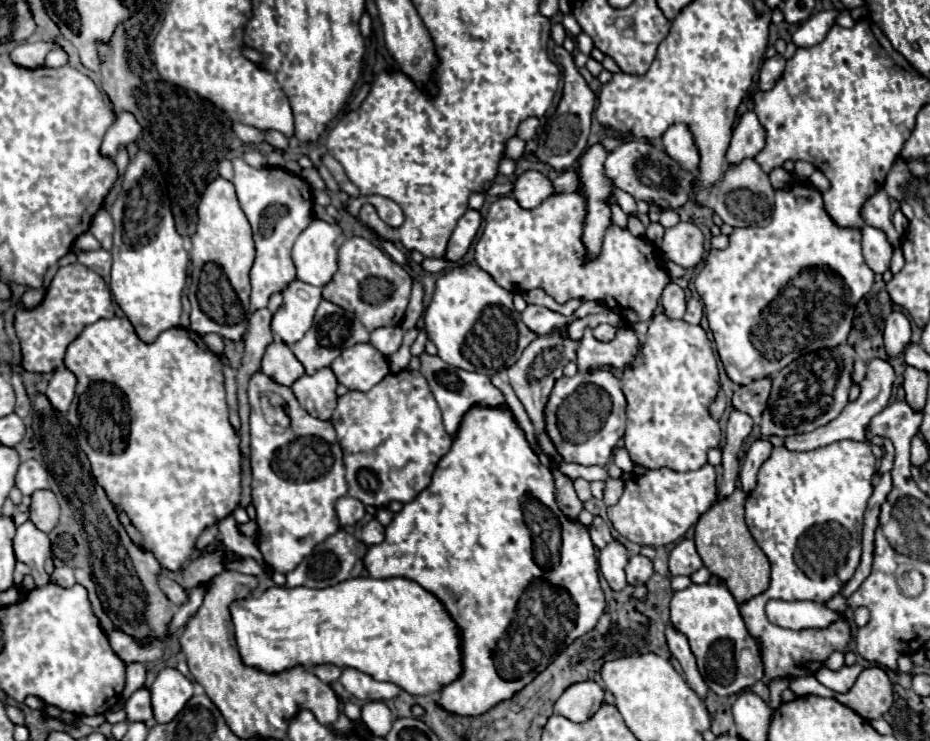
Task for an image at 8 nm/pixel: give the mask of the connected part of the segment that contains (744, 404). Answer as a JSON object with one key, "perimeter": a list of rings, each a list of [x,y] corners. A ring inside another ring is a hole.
{"perimeter":[[[763,378],[763,380],[755,380],[747,386],[737,386],[733,392],[733,408],[739,412],[749,414],[755,422],[761,420],[761,414],[767,406],[767,398],[769,398],[769,390],[771,390],[771,380]]]}

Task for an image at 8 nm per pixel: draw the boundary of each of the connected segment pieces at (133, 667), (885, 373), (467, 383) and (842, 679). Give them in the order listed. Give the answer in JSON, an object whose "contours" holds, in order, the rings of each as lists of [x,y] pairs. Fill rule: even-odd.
{"contours":[[[[129,664],[127,666],[127,682],[123,690],[123,698],[129,698],[135,690],[143,688],[145,684],[145,666],[143,664]]],[[[879,358],[871,360],[869,368],[867,368],[867,376],[861,382],[861,396],[855,402],[849,402],[843,408],[843,412],[835,420],[831,420],[829,424],[819,426],[813,432],[807,432],[807,434],[795,434],[795,436],[785,438],[785,446],[789,450],[815,450],[815,448],[821,448],[821,446],[827,446],[827,444],[833,444],[833,442],[839,442],[839,440],[859,440],[859,442],[863,442],[865,432],[867,432],[867,422],[889,404],[891,390],[893,390],[893,380],[895,380],[895,372],[893,372],[893,368],[887,360],[879,360]]],[[[423,354],[421,356],[421,374],[427,378],[431,392],[441,408],[443,414],[443,424],[445,430],[451,438],[455,438],[459,424],[465,416],[465,412],[473,406],[487,406],[487,408],[499,408],[499,406],[507,406],[503,394],[491,384],[491,380],[485,374],[475,374],[475,372],[467,372],[467,370],[459,370],[455,366],[447,366],[447,362],[443,362],[439,356],[429,356]]],[[[855,664],[855,666],[843,666],[839,672],[833,672],[833,670],[829,670],[829,668],[821,668],[817,674],[815,674],[815,678],[823,684],[823,686],[827,686],[827,688],[831,688],[831,690],[835,690],[835,692],[847,692],[853,684],[855,684],[855,680],[857,680],[857,676],[859,676],[859,672],[861,672],[861,666],[859,664]]]]}

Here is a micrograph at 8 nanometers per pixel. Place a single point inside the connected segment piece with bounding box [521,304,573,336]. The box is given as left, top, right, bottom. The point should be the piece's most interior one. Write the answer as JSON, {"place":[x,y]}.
{"place":[538,319]}

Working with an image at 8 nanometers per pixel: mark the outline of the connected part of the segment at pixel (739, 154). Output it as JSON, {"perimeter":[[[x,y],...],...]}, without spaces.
{"perimeter":[[[745,112],[733,128],[733,138],[727,150],[727,164],[735,166],[745,158],[755,158],[765,146],[765,130],[753,112]]]}

